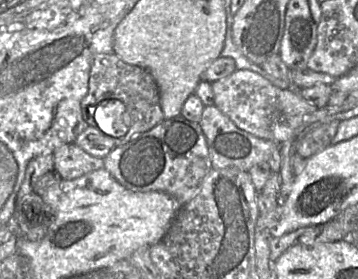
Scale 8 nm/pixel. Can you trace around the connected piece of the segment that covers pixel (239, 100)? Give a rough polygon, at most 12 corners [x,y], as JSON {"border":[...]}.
{"border":[[250,70],[211,84],[238,128],[278,145],[317,109]]}

